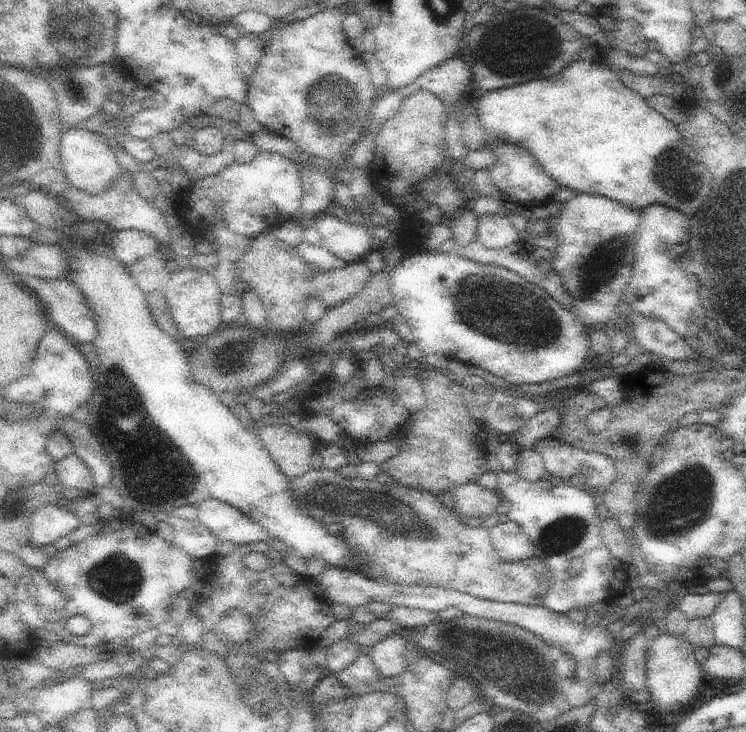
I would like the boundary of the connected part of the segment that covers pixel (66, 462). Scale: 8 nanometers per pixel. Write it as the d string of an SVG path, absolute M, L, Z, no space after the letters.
M76 453L55 463L55 472L63 488L78 488L87 494L95 494L95 482L91 468Z

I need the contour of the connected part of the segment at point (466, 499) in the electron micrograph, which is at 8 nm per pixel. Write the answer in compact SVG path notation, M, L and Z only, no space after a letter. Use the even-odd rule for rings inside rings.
M468 483L455 488L454 498L457 512L462 516L475 516L485 520L501 511L504 499L499 491L488 489L477 483Z

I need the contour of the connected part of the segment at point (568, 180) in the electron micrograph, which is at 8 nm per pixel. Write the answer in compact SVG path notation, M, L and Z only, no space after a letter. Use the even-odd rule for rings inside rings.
M576 60L551 77L491 90L471 102L486 132L526 149L560 186L602 195L634 210L644 211L651 204L663 204L685 212L690 218L710 194L712 175L700 162L699 154L679 134L677 126L654 110L641 94L627 87L605 62Z

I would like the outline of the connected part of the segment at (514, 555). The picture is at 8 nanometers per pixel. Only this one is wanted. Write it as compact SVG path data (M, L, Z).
M513 520L497 523L489 529L489 535L494 550L505 561L523 561L534 555L532 541Z

